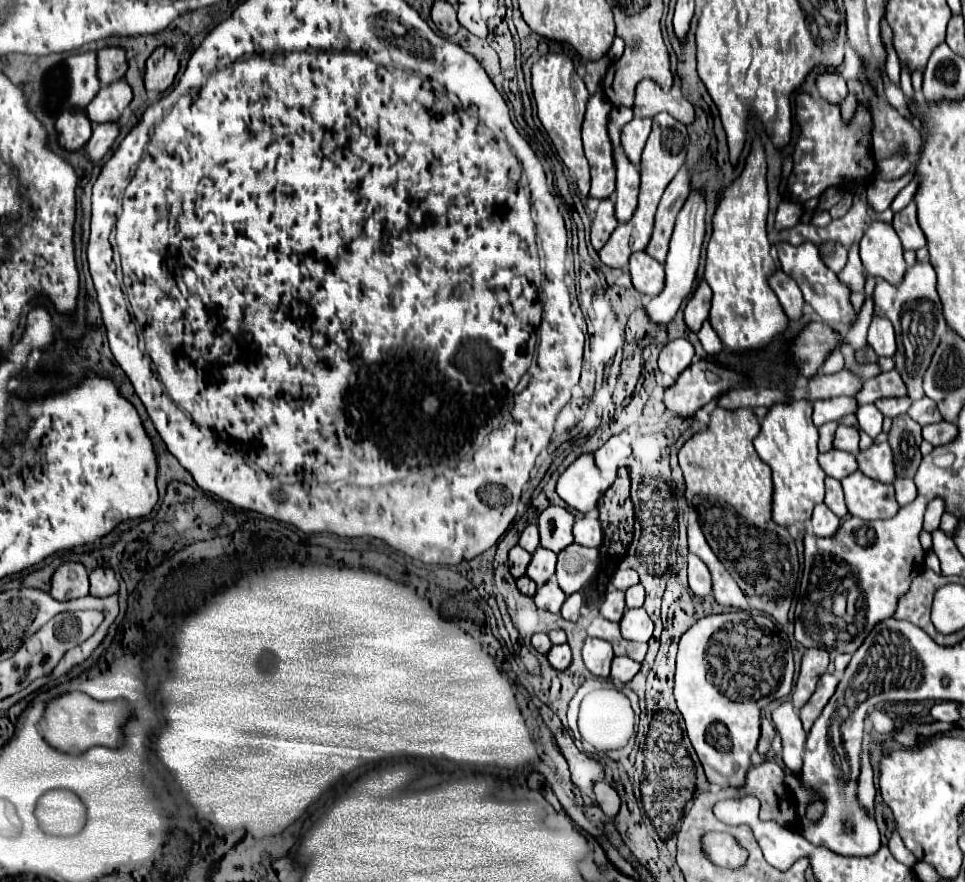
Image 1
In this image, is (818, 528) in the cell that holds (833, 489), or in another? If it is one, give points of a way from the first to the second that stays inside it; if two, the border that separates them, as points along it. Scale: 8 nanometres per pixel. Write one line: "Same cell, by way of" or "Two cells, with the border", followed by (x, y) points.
Two cells, with the border (823, 503), (826, 504), (826, 506), (828, 506), (828, 508), (832, 510), (832, 512), (842, 520)

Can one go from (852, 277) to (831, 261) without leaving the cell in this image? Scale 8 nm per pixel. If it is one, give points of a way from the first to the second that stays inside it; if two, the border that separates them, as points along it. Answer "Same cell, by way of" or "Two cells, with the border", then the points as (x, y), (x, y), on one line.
Two cells, with the border (837, 273), (841, 272), (844, 269), (844, 266), (846, 266), (847, 264), (848, 249)

